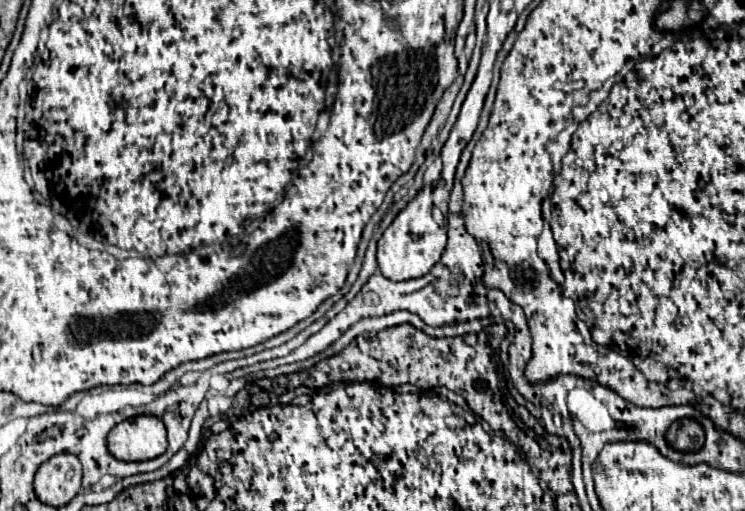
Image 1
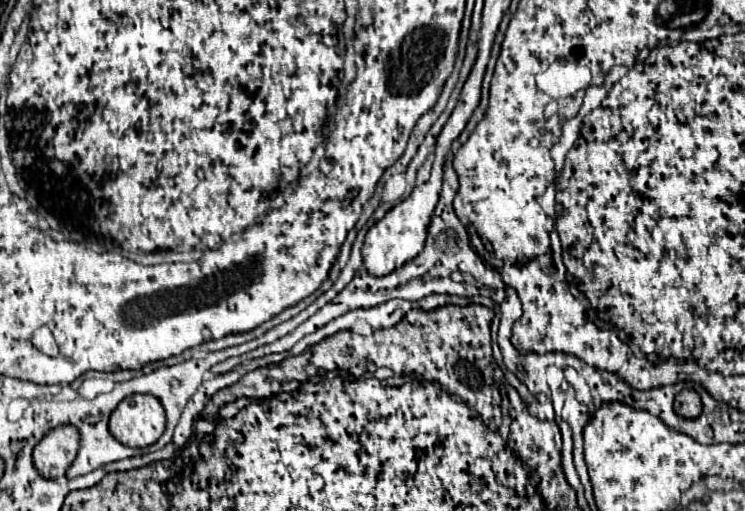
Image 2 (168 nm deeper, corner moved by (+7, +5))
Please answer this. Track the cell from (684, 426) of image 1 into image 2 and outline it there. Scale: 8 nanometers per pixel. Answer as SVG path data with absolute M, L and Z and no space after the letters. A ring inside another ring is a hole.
M683 389L675 397L675 413L685 419L697 419L701 415L701 399L695 391Z

